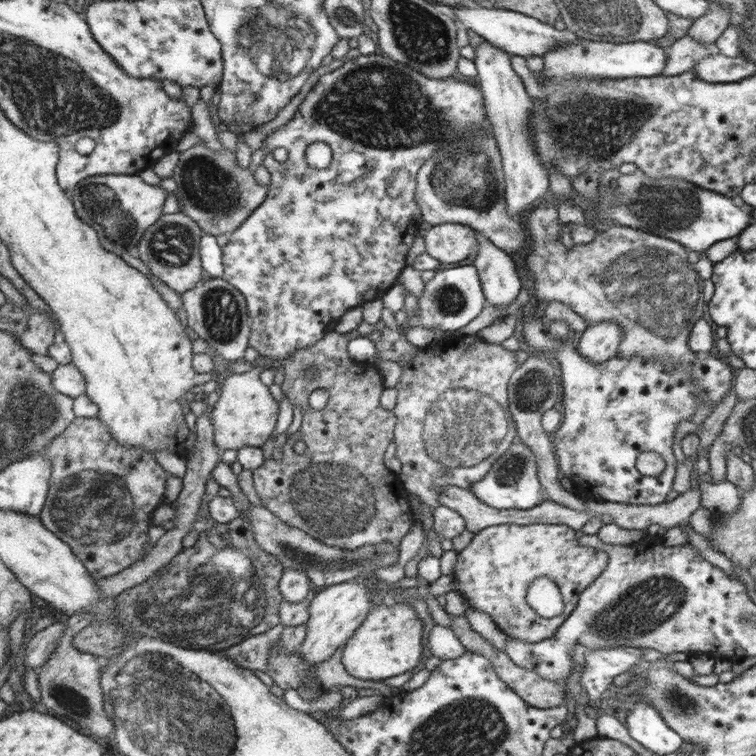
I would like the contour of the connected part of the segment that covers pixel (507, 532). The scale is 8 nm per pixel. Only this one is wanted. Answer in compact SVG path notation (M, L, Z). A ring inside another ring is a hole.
M498 524L482 528L457 553L451 575L455 581L454 592L463 596L467 607L485 612L508 638L533 643L548 639L572 614L580 593L607 567L608 554L585 547L580 538L576 531L564 524ZM539 577L549 578L559 588L563 608L553 618L538 616L527 603L529 584Z

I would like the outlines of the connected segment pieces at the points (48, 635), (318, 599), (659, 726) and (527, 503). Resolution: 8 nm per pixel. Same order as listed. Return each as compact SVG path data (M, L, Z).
M59 622L38 632L25 649L25 666L38 670L51 658L57 650L61 637L65 635L67 622Z
M352 580L341 584L335 584L331 587L320 588L317 591L313 599L308 602L309 621L308 624L305 625L304 639L299 646L301 658L305 662L308 662L310 665L323 663L324 660L331 658L334 652L336 652L337 647L347 642L347 638L352 637L353 632L356 632L356 629L367 619L369 608L374 606L373 602L371 602L371 596L375 594L373 588L373 583L371 588L367 588L364 584L357 584Z
M633 704L623 723L629 736L653 754L675 753L685 745L684 739L665 724L660 713L647 704Z
M520 442L511 443L507 450L491 465L485 476L470 486L470 491L483 503L497 510L527 510L544 500L542 486L536 475L536 458L529 447Z

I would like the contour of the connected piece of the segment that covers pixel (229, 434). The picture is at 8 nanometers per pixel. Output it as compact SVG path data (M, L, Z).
M253 367L243 374L227 374L220 381L220 395L210 412L212 441L220 452L244 446L260 447L266 440L273 440L273 432L277 432L277 420L281 420L281 404L277 396L273 396L273 388L260 381L260 371L260 368Z

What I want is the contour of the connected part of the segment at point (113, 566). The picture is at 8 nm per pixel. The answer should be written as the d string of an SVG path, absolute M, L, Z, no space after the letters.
M76 417L67 430L57 435L47 448L52 460L53 472L49 480L47 502L39 514L41 523L66 544L73 544L73 552L85 560L89 573L97 578L109 578L145 560L149 550L149 528L152 516L160 507L167 490L170 474L157 462L154 453L133 446L125 446L110 432L104 421L95 418Z

